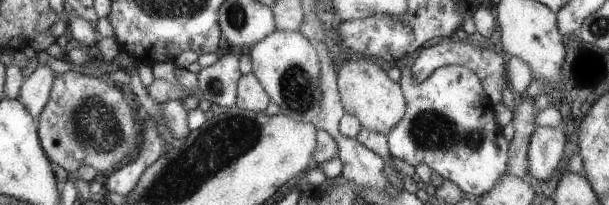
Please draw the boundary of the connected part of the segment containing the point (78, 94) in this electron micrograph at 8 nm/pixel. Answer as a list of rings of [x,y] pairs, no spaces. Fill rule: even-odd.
[[[78,70],[56,73],[48,103],[38,117],[44,151],[54,164],[62,166],[67,172],[76,171],[81,164],[86,164],[101,175],[112,170],[112,166],[138,155],[142,130],[132,108],[126,104],[118,88],[108,86],[106,81],[98,80],[92,74],[83,74]]]

